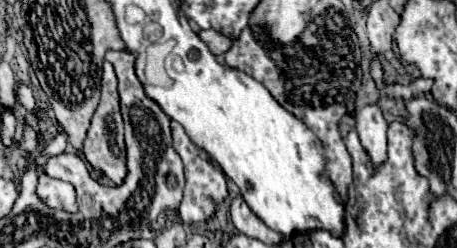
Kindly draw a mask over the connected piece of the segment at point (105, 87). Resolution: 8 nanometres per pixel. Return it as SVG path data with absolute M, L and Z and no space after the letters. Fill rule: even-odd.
M105 62L103 66L103 78L101 78L101 102L93 114L91 120L91 128L87 132L85 138L85 146L83 146L83 154L87 158L87 162L93 166L95 172L105 174L113 184L123 184L125 176L127 176L127 166L125 166L125 142L123 142L123 120L121 120L121 112L119 112L119 94L117 94L117 78L113 72L113 66L109 62Z

